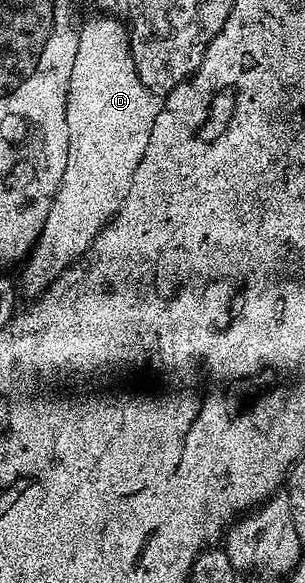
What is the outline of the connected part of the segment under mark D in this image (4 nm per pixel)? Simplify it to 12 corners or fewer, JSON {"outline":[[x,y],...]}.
{"outline":[[124,24],[77,34],[67,167],[20,270],[40,297],[117,214],[162,98]]}

